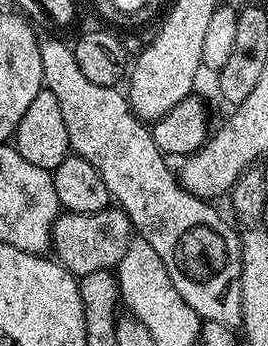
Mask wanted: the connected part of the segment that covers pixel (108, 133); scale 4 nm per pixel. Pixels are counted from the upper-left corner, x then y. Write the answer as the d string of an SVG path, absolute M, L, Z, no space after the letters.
M54 38L51 42L43 41L41 43L42 51L40 52L40 64L42 65L42 81L45 89L52 92L52 96L56 96L57 102L60 104L60 112L64 116L64 128L68 128L68 140L70 141L70 149L75 155L84 160L88 160L88 164L92 164L92 168L96 168L96 172L100 172L100 176L104 176L104 184L108 184L108 192L111 199L116 203L117 209L122 210L128 216L131 227L136 231L137 237L141 241L152 244L152 249L156 252L156 256L160 256L160 260L164 260L164 268L168 268L168 276L172 280L172 284L176 288L176 292L180 292L180 296L184 298L185 304L195 310L202 320L207 322L215 322L216 324L228 324L229 326L238 328L242 325L242 305L240 304L240 272L242 271L242 240L237 229L233 230L216 211L213 210L211 203L205 198L197 198L192 196L192 192L188 192L182 187L182 183L178 181L175 171L170 171L167 155L163 154L160 148L156 148L156 140L152 140L150 135L150 126L143 122L141 118L134 115L125 93L121 94L121 89L112 86L101 86L100 84L92 84L92 80L88 80L88 76L84 76L84 72L80 72L80 64L76 64L76 56L73 49L69 45L65 46L60 39Z

